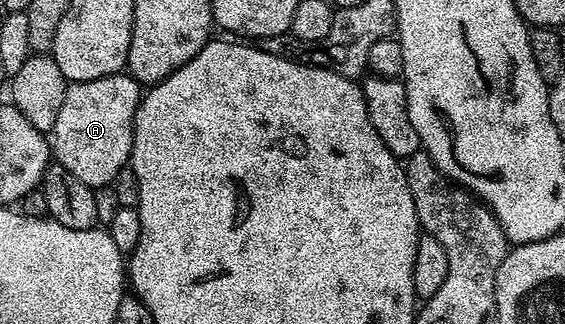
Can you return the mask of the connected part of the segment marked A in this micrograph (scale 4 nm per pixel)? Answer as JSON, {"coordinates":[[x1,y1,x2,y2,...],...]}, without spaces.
{"coordinates":[[127,72,69,84,66,96,62,96,62,108,58,108,58,120,54,120,50,131,55,161,78,176,82,184,93,188,111,186,118,172,129,165,132,129,141,97,141,83]]}

